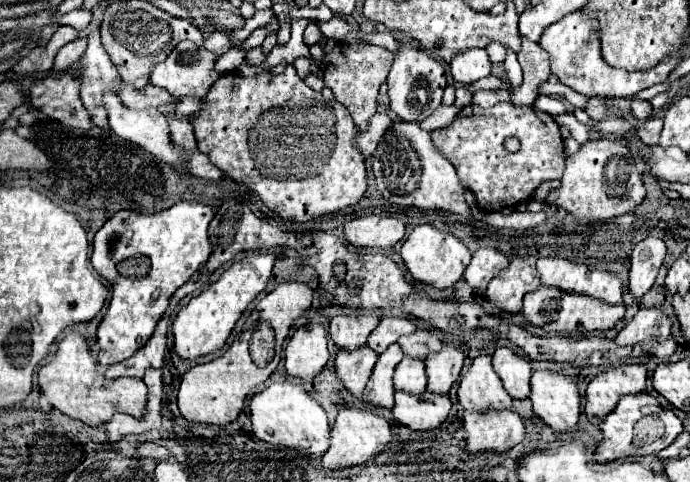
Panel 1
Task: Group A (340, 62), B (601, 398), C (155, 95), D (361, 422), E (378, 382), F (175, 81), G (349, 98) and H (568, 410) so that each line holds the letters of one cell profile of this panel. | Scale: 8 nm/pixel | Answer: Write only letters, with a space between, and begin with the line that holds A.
A G
B
C
D
E
F
H

